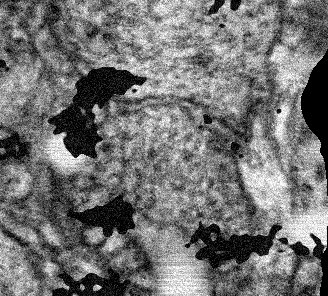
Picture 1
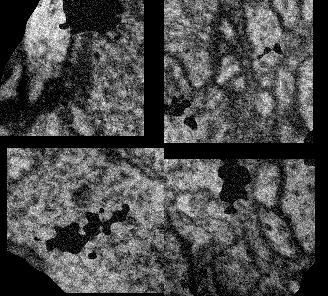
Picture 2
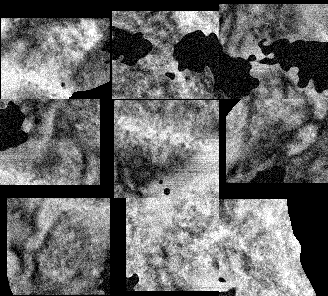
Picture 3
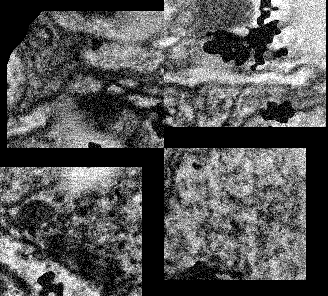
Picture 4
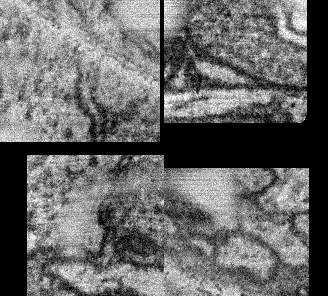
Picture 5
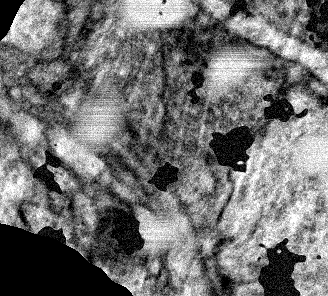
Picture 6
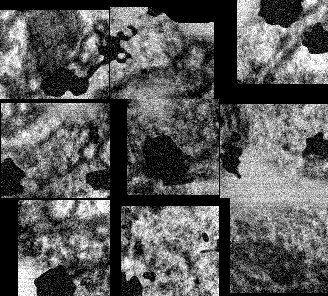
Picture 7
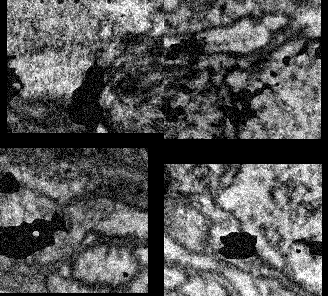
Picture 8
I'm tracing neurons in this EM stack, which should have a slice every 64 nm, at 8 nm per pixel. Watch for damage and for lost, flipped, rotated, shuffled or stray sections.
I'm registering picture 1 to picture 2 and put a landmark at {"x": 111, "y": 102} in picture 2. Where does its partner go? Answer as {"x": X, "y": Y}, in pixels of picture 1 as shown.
{"x": 190, "y": 147}

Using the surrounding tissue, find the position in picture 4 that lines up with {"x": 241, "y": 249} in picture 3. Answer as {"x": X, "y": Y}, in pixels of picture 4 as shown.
{"x": 285, "y": 192}

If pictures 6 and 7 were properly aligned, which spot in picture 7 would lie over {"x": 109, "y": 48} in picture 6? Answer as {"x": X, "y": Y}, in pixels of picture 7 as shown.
{"x": 183, "y": 99}

